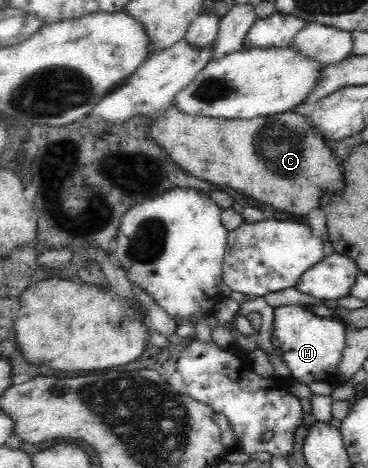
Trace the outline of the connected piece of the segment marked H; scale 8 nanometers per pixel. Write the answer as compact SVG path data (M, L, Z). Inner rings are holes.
M302 305L280 306L274 312L273 336L278 340L278 352L286 362L292 377L308 385L312 382L324 382L333 388L340 383L336 377L336 368L346 342L346 323L333 316L320 317L309 312Z

